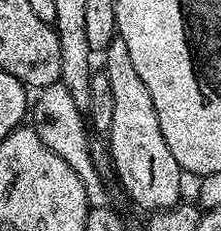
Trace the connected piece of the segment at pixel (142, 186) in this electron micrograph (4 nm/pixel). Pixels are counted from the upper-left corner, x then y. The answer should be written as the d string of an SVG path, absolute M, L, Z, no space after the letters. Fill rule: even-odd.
M118 37L107 46L105 52L107 66L105 72L109 79L110 88L113 91L114 110L111 132L109 134L110 166L113 175L119 178L123 191L139 207L144 207L144 212L160 211L180 202L183 191L183 179L185 172L177 165L177 157L169 153L169 145L165 145L165 137L161 137L161 121L157 121L157 109L153 109L153 97L149 97L149 89L145 89L145 81L133 69L133 61L129 58L129 48L125 41Z

